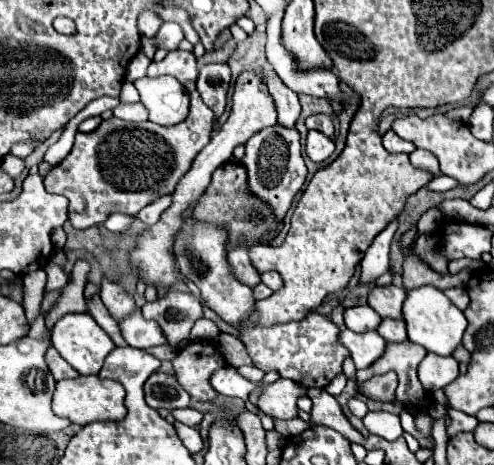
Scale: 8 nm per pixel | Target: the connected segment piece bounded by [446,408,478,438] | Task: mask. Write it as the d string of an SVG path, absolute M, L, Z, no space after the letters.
M448 408L448 418L450 418L450 424L446 426L446 434L450 438L456 436L456 432L472 432L478 426L478 420L474 416L466 416L452 408Z

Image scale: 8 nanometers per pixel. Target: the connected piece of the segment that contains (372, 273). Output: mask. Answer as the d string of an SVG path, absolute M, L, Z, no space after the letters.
M390 222L370 244L362 258L362 278L360 284L370 284L374 282L380 274L388 270L388 252L390 252L390 242L394 238L394 232L398 230L398 222Z

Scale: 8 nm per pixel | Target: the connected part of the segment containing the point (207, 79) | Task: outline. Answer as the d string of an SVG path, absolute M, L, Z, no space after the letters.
M206 64L200 68L198 92L208 108L216 116L222 116L226 108L226 94L230 86L230 68L226 64Z

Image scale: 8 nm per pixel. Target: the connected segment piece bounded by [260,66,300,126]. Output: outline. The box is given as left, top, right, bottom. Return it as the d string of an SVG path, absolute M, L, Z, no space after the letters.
M264 66L260 70L266 70L266 82L268 82L268 90L274 98L276 104L276 112L278 112L278 122L280 126L294 126L298 116L300 116L300 102L298 102L298 94L294 94L292 90L288 90L288 86L284 86L284 82L280 82L278 74Z

